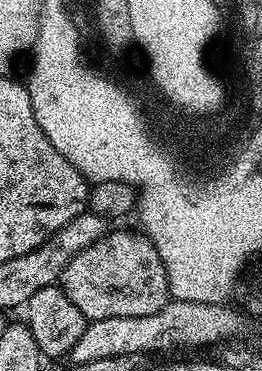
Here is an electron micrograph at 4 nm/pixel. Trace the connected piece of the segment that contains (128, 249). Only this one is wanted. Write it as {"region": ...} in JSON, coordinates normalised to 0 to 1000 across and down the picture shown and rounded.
{"region":[[[431,617],[389,647],[344,658],[344,668],[298,679],[229,739],[225,768],[324,857],[370,868],[435,852],[573,852],[641,822],[641,725],[576,647],[546,628],[515,628]]]}

